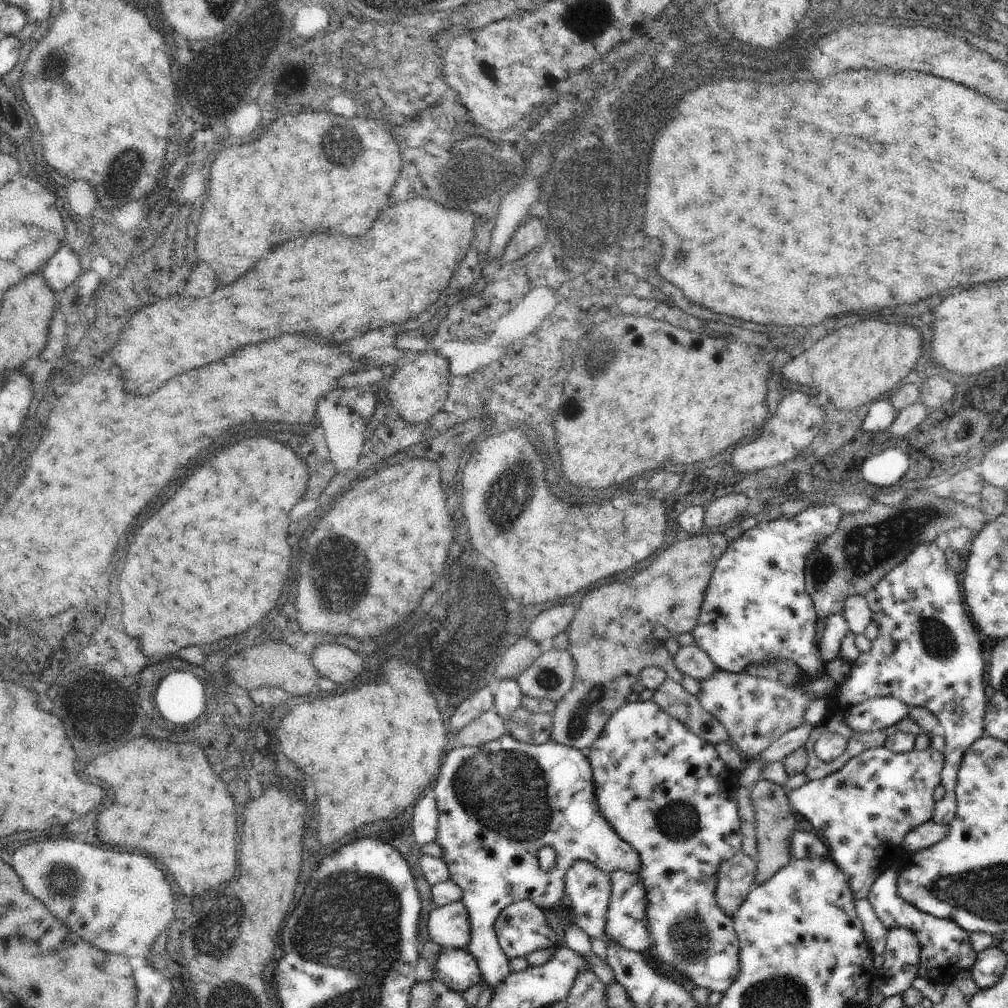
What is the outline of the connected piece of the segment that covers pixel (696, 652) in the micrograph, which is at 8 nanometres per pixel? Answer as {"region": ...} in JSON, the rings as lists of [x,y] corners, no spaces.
{"region":[[[687,646],[681,648],[675,658],[675,668],[683,674],[683,676],[691,676],[699,682],[705,682],[707,678],[711,678],[719,668],[711,662],[711,658],[699,648],[699,646]]]}

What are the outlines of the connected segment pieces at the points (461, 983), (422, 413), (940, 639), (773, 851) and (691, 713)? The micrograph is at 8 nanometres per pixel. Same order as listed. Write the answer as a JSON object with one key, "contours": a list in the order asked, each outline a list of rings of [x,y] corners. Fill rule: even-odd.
{"contours":[[[[441,950],[433,970],[433,982],[441,990],[455,990],[463,994],[473,984],[481,982],[481,970],[475,958],[465,950]]],[[[425,350],[425,352],[419,352],[413,362],[407,362],[395,370],[381,398],[391,402],[395,416],[399,416],[405,424],[419,426],[429,418],[433,418],[443,408],[447,400],[447,390],[449,390],[447,378],[449,378],[449,362],[439,354],[435,354],[433,350]]],[[[919,544],[907,558],[901,562],[901,566],[895,566],[883,580],[879,580],[877,586],[873,586],[865,596],[869,604],[869,610],[873,614],[873,622],[879,626],[879,634],[871,646],[869,652],[861,654],[855,662],[851,662],[851,674],[839,688],[835,702],[841,710],[853,708],[857,704],[863,704],[873,698],[897,698],[905,702],[909,708],[927,708],[943,728],[945,738],[945,766],[941,772],[941,786],[945,788],[943,800],[935,802],[933,810],[933,822],[941,826],[949,826],[949,822],[955,818],[957,812],[957,798],[955,798],[955,784],[957,784],[957,772],[961,766],[963,754],[969,750],[973,742],[983,738],[985,726],[985,668],[981,660],[981,648],[977,634],[973,630],[971,618],[963,606],[963,596],[959,594],[959,586],[955,580],[953,568],[945,564],[943,550],[931,544]]],[[[757,780],[751,786],[751,802],[755,808],[755,834],[757,834],[757,868],[755,868],[755,878],[751,882],[751,890],[765,884],[773,874],[777,874],[781,868],[785,868],[791,860],[789,856],[789,840],[791,834],[795,832],[795,818],[793,818],[793,808],[787,798],[785,788],[775,786],[769,780]]],[[[667,678],[655,692],[651,702],[655,702],[663,712],[671,718],[677,718],[685,724],[695,736],[703,738],[705,742],[717,746],[719,742],[727,742],[729,734],[725,726],[707,710],[703,710],[697,696],[689,694],[679,682]]]]}

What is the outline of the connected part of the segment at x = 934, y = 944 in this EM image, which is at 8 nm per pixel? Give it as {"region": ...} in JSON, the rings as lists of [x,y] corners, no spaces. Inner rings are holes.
{"region":[[[895,866],[885,868],[885,870],[877,876],[875,884],[871,886],[871,890],[869,890],[869,894],[867,894],[867,900],[869,900],[869,904],[871,904],[873,912],[875,912],[875,916],[883,922],[883,926],[885,926],[887,930],[903,926],[903,928],[911,930],[911,932],[917,936],[919,946],[921,946],[921,952],[919,952],[919,962],[921,962],[919,976],[925,978],[925,974],[927,974],[927,980],[931,980],[929,972],[933,972],[933,970],[939,970],[939,972],[943,972],[943,970],[959,972],[959,968],[953,968],[953,966],[957,966],[957,964],[961,962],[961,958],[965,958],[965,968],[969,970],[969,968],[973,966],[975,958],[977,958],[975,950],[973,950],[971,944],[969,944],[969,932],[963,930],[963,928],[959,928],[955,922],[935,918],[935,916],[925,914],[925,912],[917,910],[915,906],[907,904],[901,896],[897,896],[897,890],[895,890],[897,876],[899,876],[899,872],[897,872]]]}

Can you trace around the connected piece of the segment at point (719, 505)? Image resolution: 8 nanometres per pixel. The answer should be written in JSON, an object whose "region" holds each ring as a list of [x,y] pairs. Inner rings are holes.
{"region":[[[727,494],[723,498],[713,500],[709,506],[705,504],[705,530],[725,530],[727,526],[735,524],[735,518],[745,512],[747,498],[743,494]]]}

